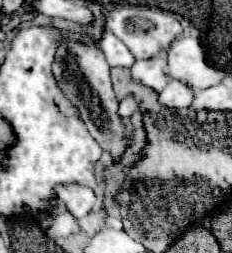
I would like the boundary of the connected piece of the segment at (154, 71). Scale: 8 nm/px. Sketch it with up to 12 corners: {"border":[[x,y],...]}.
{"border":[[165,57],[137,59],[131,79],[161,91],[169,83]]}

